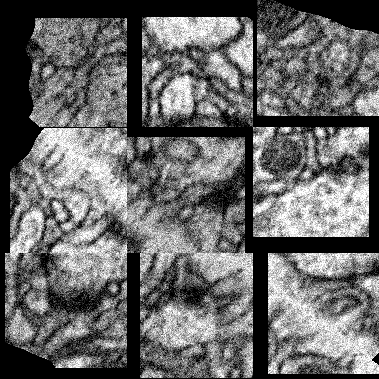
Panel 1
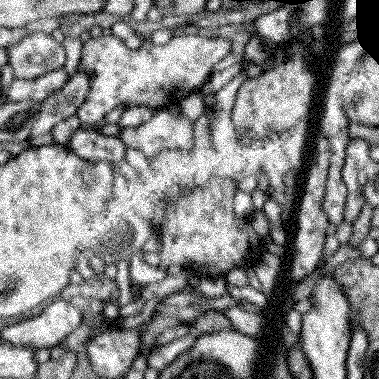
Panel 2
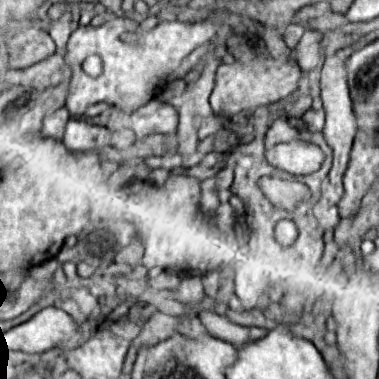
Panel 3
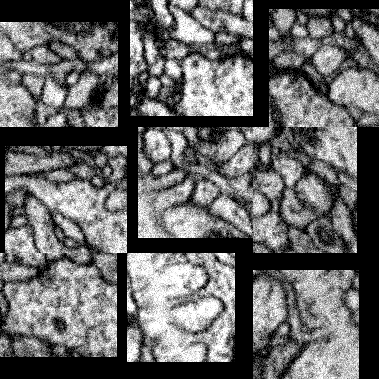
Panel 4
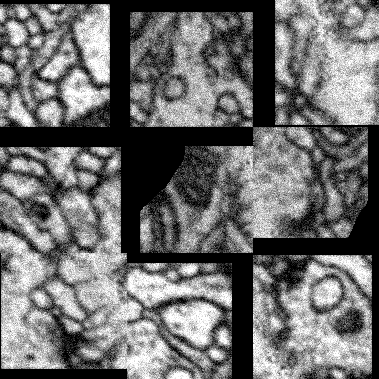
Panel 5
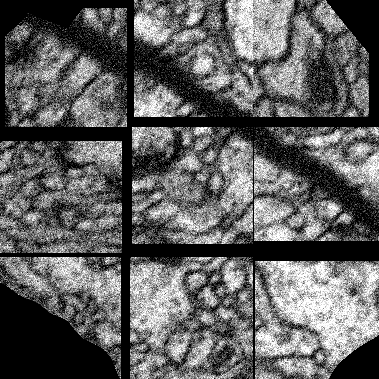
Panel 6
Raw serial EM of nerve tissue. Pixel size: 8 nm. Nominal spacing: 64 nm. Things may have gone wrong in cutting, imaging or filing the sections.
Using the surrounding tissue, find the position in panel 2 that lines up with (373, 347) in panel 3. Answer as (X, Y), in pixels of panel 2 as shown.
(341, 332)

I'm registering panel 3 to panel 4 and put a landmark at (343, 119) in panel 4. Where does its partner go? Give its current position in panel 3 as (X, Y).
(65, 359)

